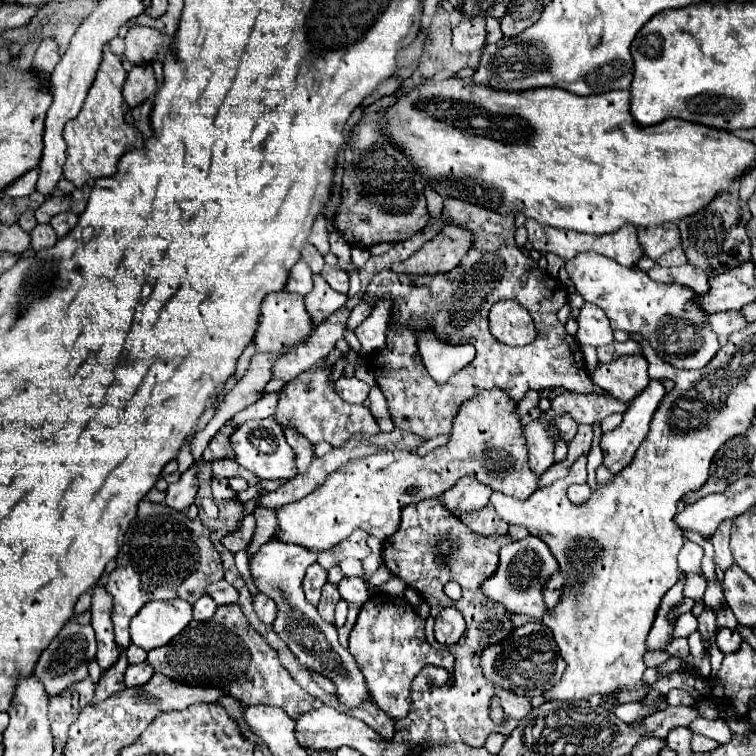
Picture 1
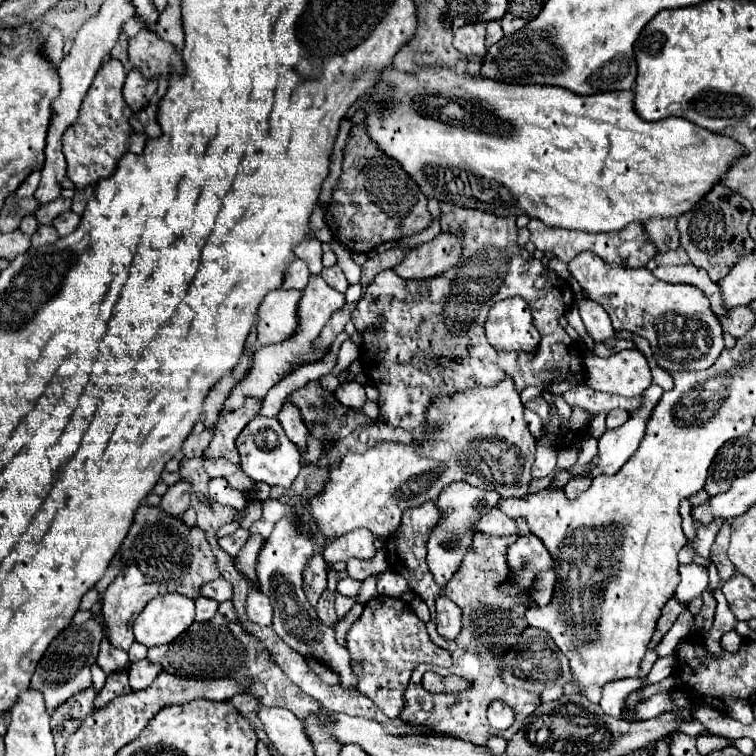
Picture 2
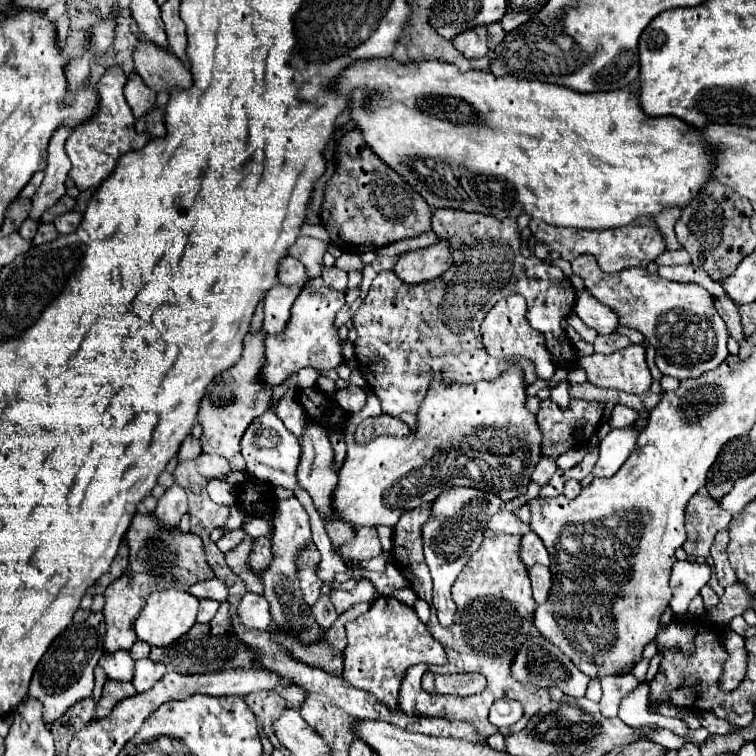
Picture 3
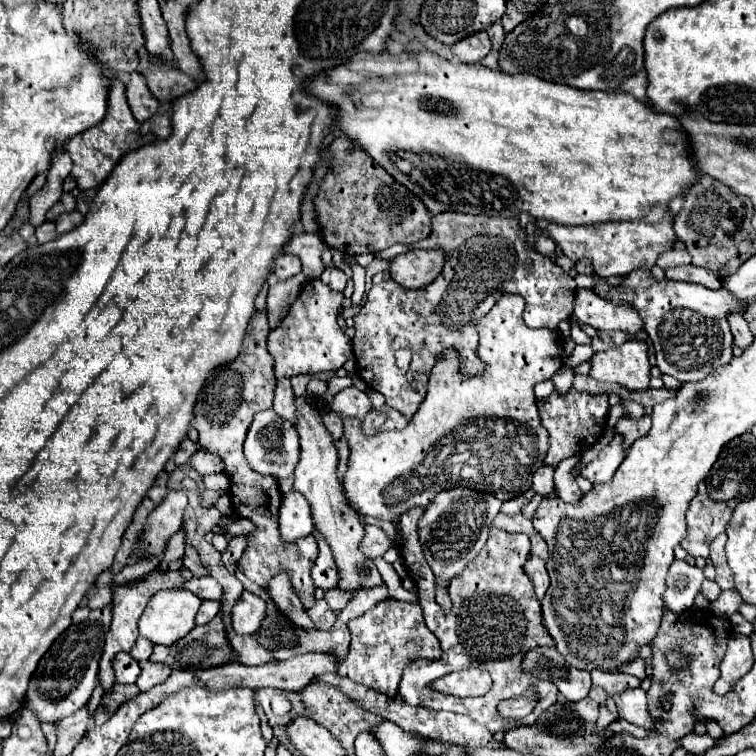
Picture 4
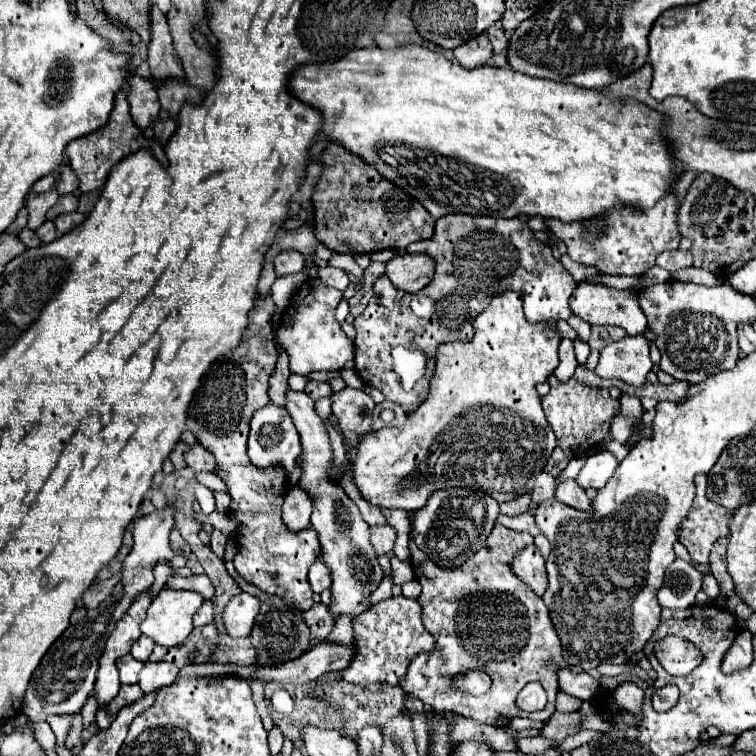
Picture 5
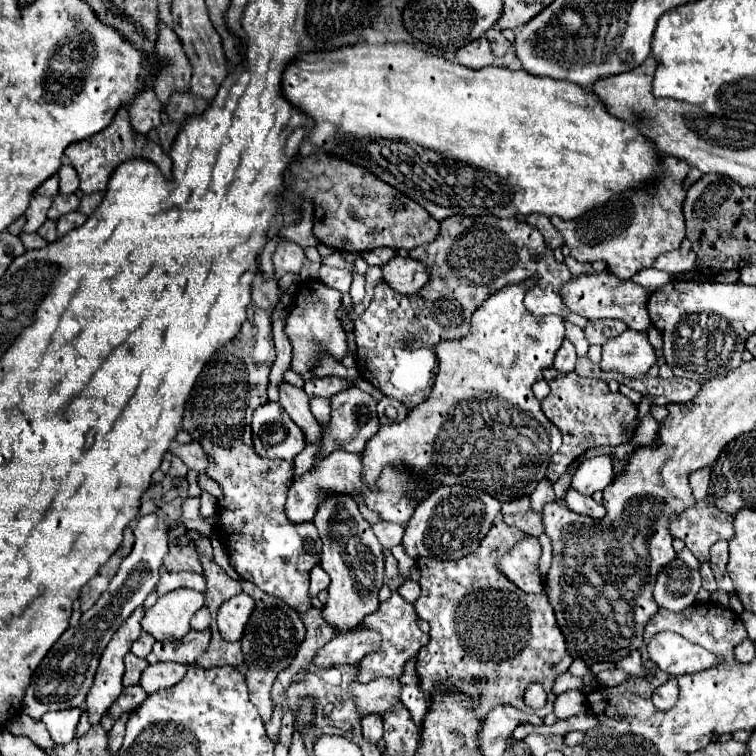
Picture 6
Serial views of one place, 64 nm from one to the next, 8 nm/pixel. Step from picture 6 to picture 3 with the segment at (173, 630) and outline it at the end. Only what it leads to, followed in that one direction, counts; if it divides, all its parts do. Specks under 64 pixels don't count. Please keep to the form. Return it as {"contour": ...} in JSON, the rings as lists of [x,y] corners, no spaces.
{"contour":[[[178,590],[154,592],[148,596],[148,602],[134,624],[136,636],[138,640],[150,646],[168,646],[196,624],[196,612],[198,612],[198,598],[188,592],[178,592]]]}

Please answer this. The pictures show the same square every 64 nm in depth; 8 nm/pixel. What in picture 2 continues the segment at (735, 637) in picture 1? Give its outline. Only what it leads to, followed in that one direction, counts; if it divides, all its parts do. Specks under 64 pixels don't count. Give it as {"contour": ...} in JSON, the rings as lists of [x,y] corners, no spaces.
{"contour":[[[726,632],[724,636],[722,636],[722,640],[720,640],[720,644],[722,644],[722,648],[726,650],[726,652],[736,652],[738,648],[740,648],[740,644],[742,644],[742,638],[738,636],[738,632]]]}

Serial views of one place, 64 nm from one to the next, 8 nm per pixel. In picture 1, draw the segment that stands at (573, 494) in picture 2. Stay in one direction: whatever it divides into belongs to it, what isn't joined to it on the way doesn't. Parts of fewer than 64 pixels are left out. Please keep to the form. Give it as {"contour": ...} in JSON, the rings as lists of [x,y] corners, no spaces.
{"contour":[[[572,484],[572,486],[568,486],[568,500],[570,502],[580,504],[580,502],[586,502],[586,498],[590,498],[588,484]]]}

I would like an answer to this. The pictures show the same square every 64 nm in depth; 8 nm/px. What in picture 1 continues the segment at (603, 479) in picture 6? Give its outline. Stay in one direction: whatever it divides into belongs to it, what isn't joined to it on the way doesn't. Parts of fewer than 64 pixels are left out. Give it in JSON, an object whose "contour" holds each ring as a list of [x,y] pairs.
{"contour":[[[652,380],[646,390],[642,390],[642,394],[638,394],[638,398],[630,402],[628,410],[624,412],[622,424],[602,436],[600,446],[606,448],[604,466],[608,466],[612,472],[618,474],[632,462],[638,446],[650,430],[650,420],[664,394],[664,382]]]}

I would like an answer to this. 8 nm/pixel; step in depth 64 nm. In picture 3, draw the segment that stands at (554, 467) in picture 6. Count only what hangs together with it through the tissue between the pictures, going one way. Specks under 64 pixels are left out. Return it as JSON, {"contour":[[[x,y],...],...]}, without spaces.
{"contour":[[[550,398],[540,404],[538,412],[538,426],[542,430],[542,454],[548,454],[552,458],[558,458],[562,452],[570,448],[586,448],[588,440],[596,434],[600,426],[604,404],[598,402],[584,402],[584,400],[570,400],[568,410],[560,410]]]}

